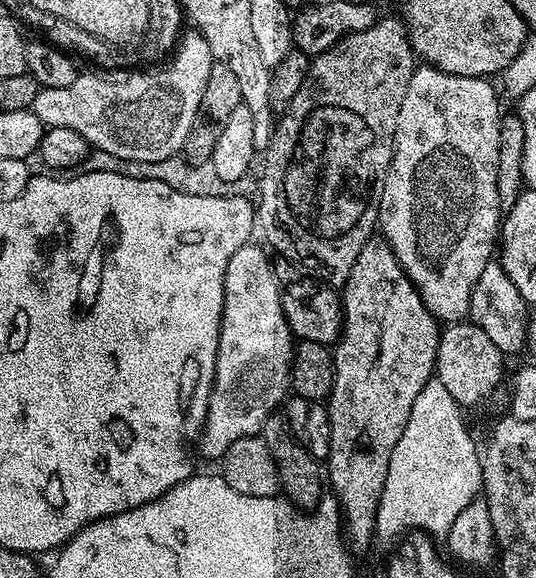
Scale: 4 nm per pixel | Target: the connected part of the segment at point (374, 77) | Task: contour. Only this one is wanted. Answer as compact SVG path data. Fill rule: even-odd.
M377 17L370 28L346 35L331 50L311 59L306 80L286 104L288 111L279 115L272 143L263 155L260 206L258 202L255 207L259 229L264 229L265 236L272 241L273 251L276 249L282 257L289 258L284 260L305 266L309 275L333 288L343 287L348 281L358 254L377 233L382 188L394 152L398 112L417 65L408 29L399 17Z

